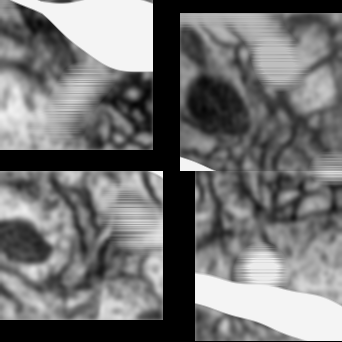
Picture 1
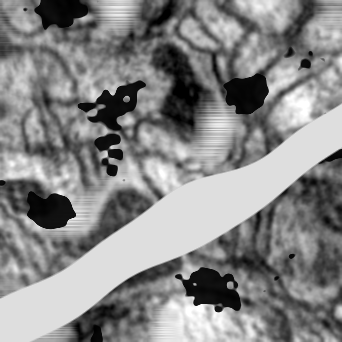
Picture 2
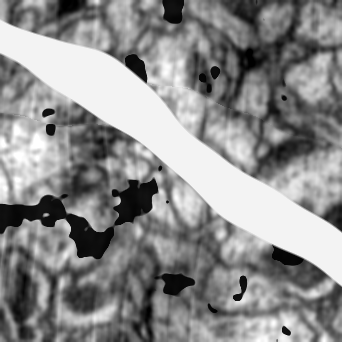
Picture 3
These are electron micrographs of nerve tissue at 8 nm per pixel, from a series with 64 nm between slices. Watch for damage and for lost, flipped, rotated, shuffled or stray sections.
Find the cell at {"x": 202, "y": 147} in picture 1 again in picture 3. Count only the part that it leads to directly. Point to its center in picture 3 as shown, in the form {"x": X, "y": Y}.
{"x": 232, "y": 132}

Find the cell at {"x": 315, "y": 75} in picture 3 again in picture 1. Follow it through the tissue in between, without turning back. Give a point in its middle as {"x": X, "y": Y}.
{"x": 314, "y": 92}

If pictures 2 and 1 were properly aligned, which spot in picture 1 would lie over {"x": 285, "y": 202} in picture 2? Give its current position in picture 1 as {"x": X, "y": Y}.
{"x": 293, "y": 148}

